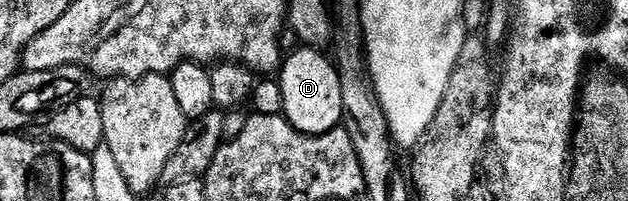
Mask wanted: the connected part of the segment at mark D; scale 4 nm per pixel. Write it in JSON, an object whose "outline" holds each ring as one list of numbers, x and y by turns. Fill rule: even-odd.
{"outline":[[297,47,290,57,288,54,284,58,279,70,285,120,290,121,300,133,309,133,313,137,338,128,345,116,343,91,337,67,330,58,328,61,325,56,324,52,316,49]]}

